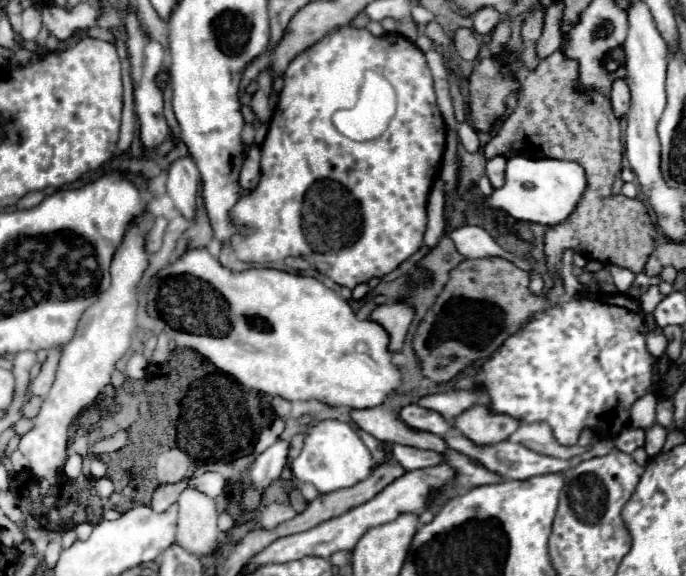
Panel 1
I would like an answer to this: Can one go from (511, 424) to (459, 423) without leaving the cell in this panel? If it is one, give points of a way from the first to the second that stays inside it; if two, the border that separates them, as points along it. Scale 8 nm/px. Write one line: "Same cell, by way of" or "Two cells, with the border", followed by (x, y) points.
Same cell, by way of (510, 422)

